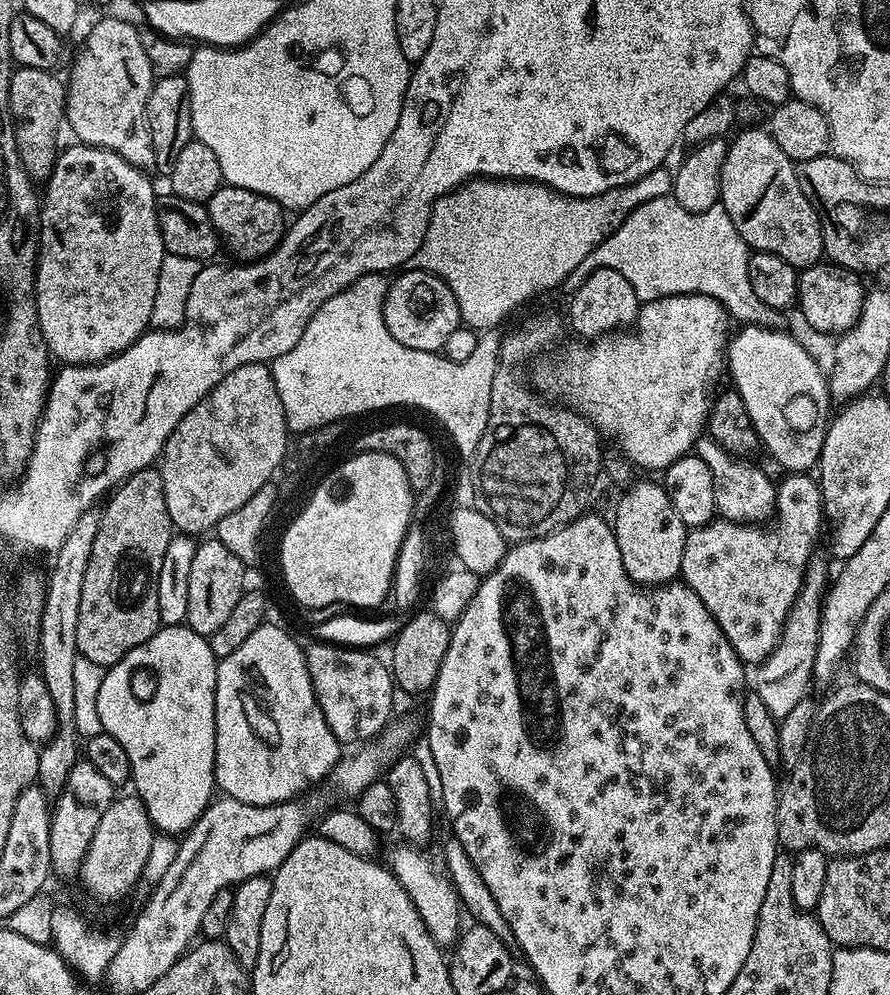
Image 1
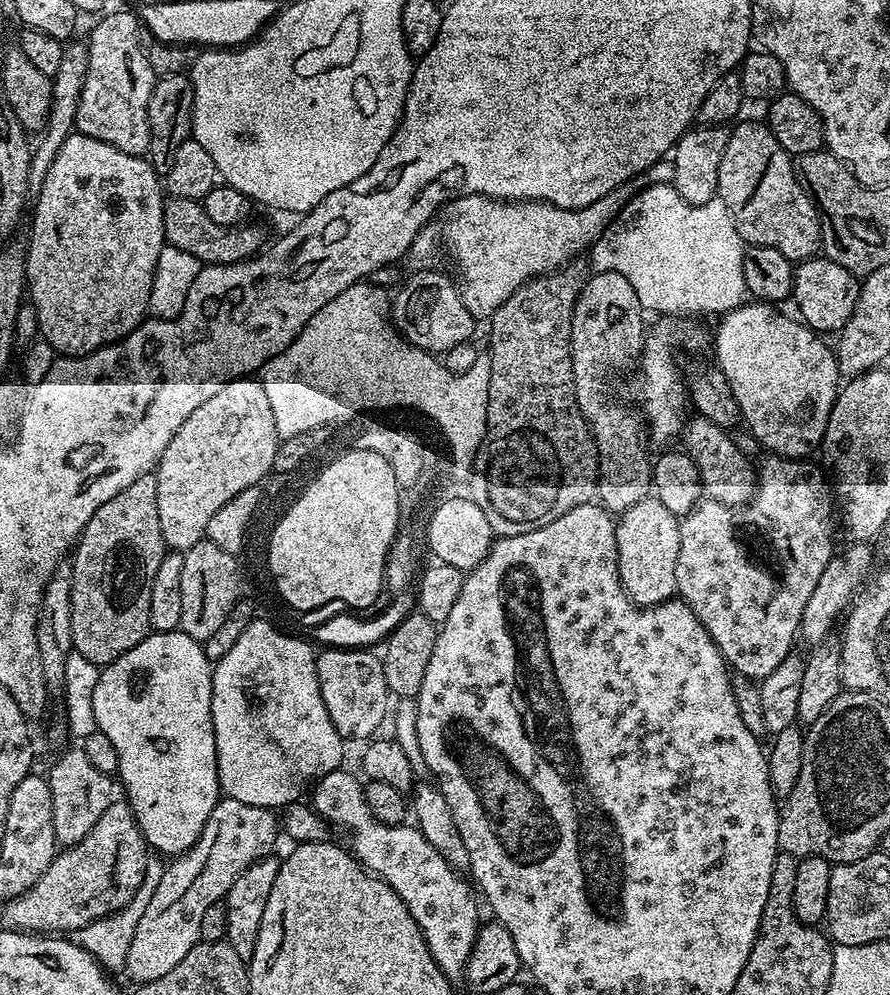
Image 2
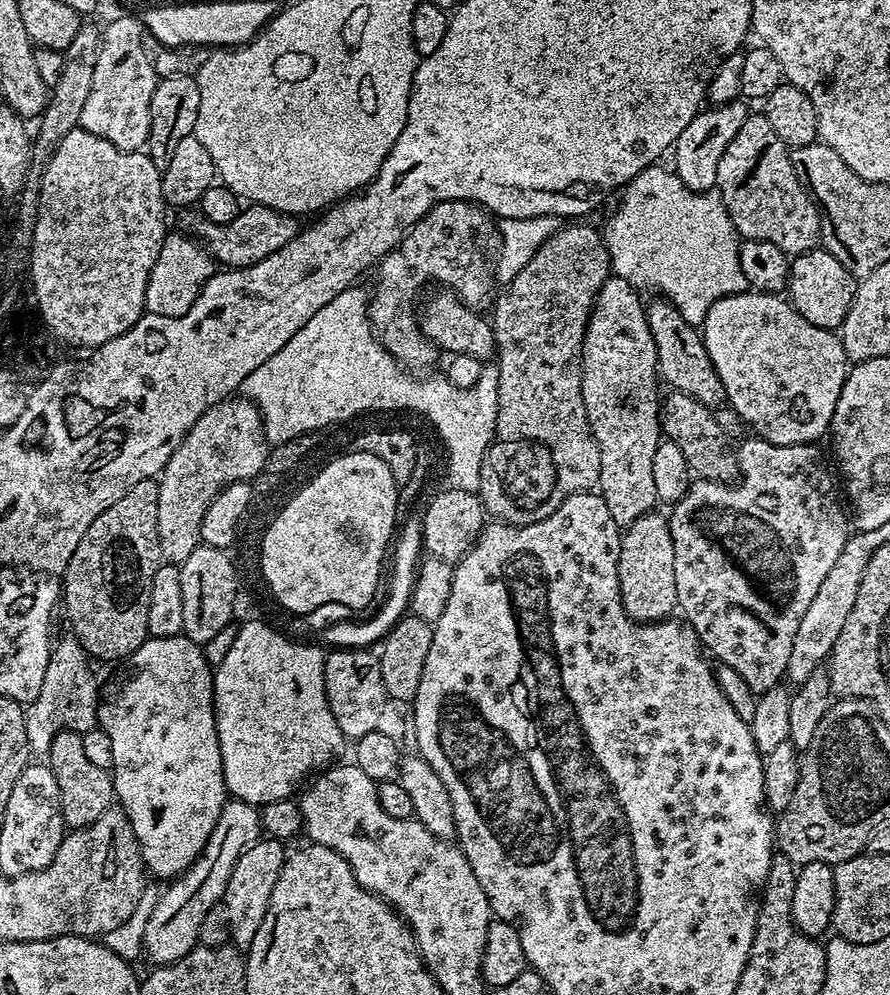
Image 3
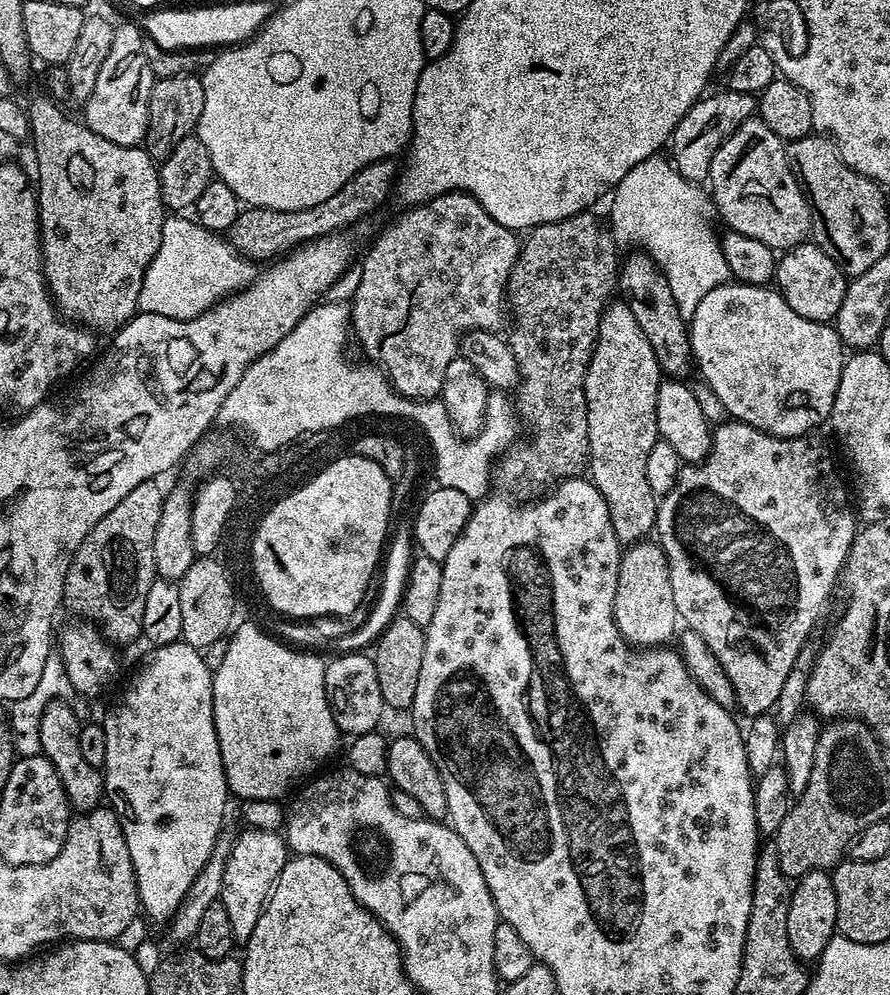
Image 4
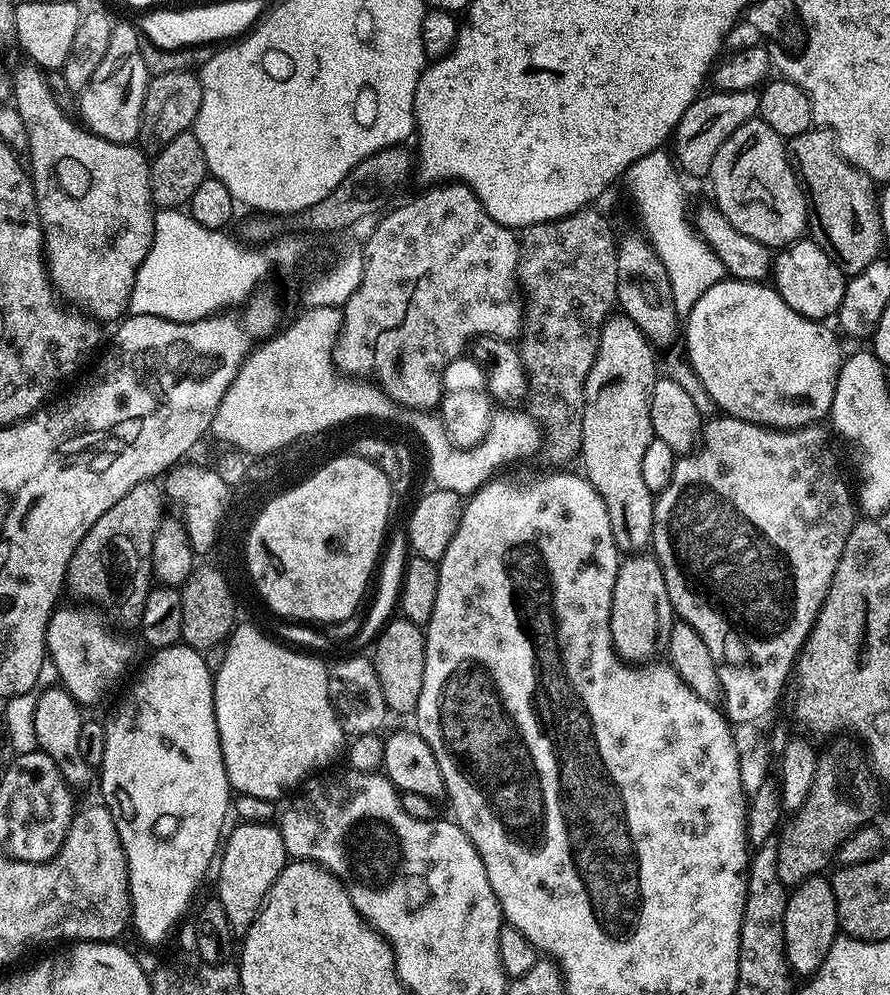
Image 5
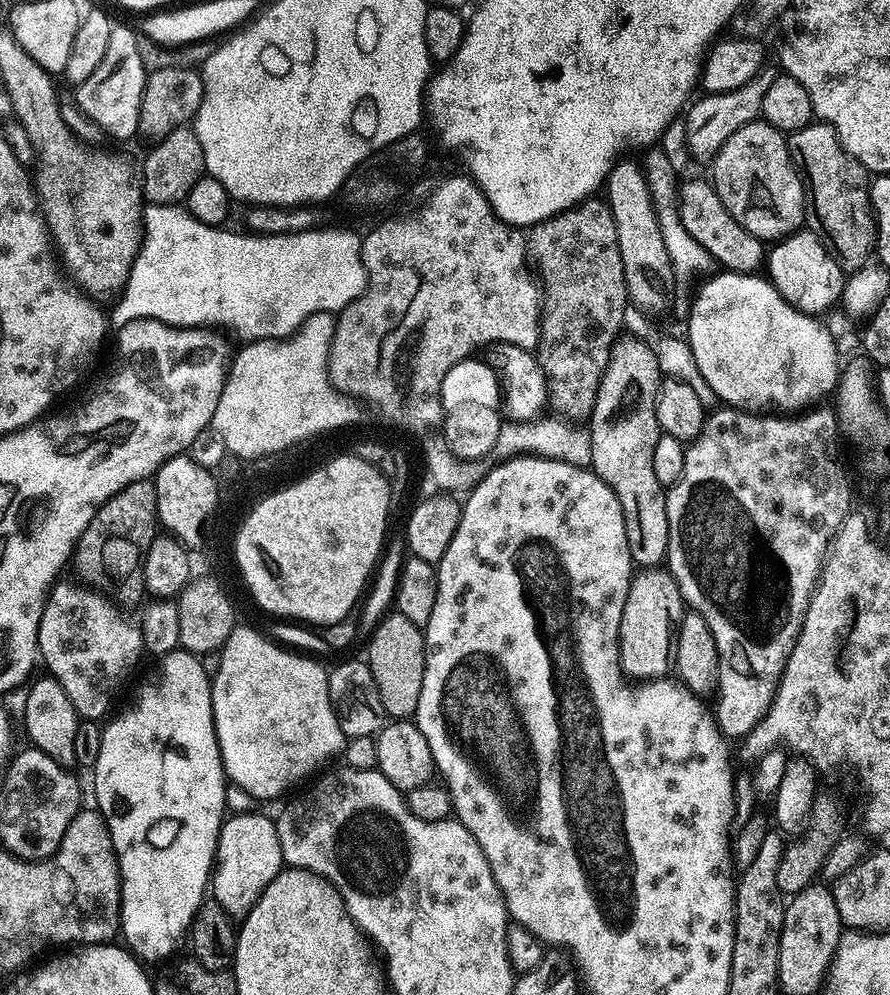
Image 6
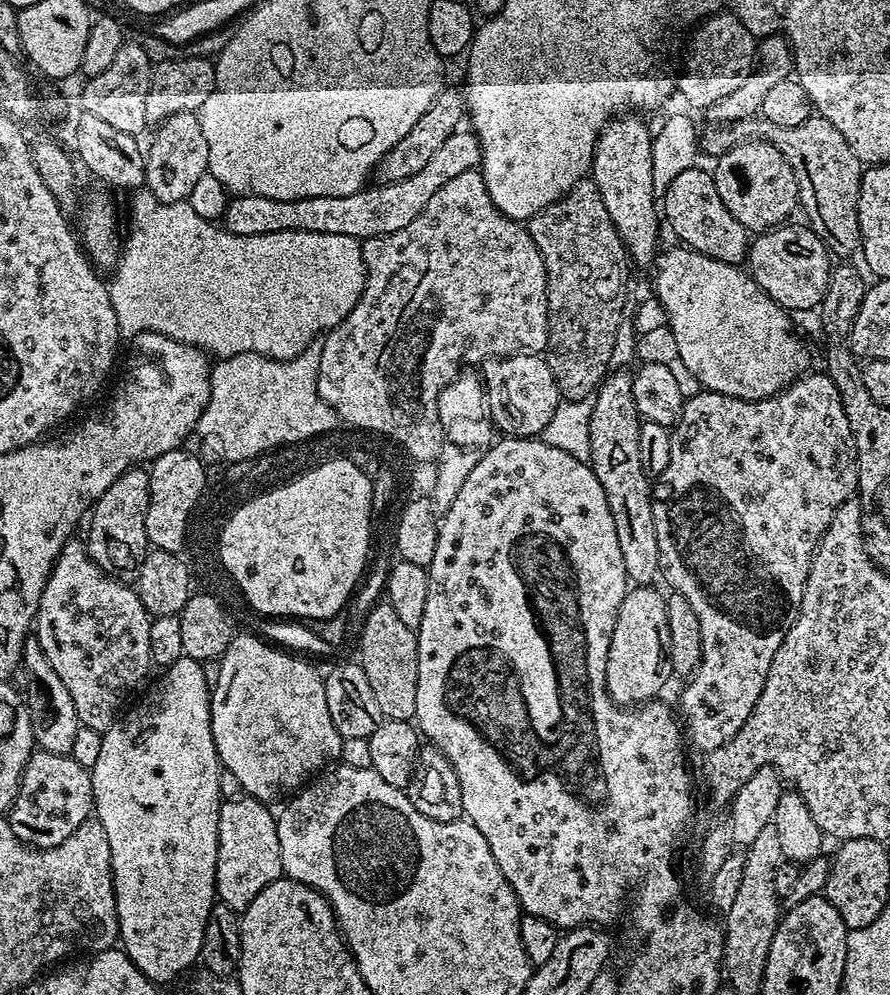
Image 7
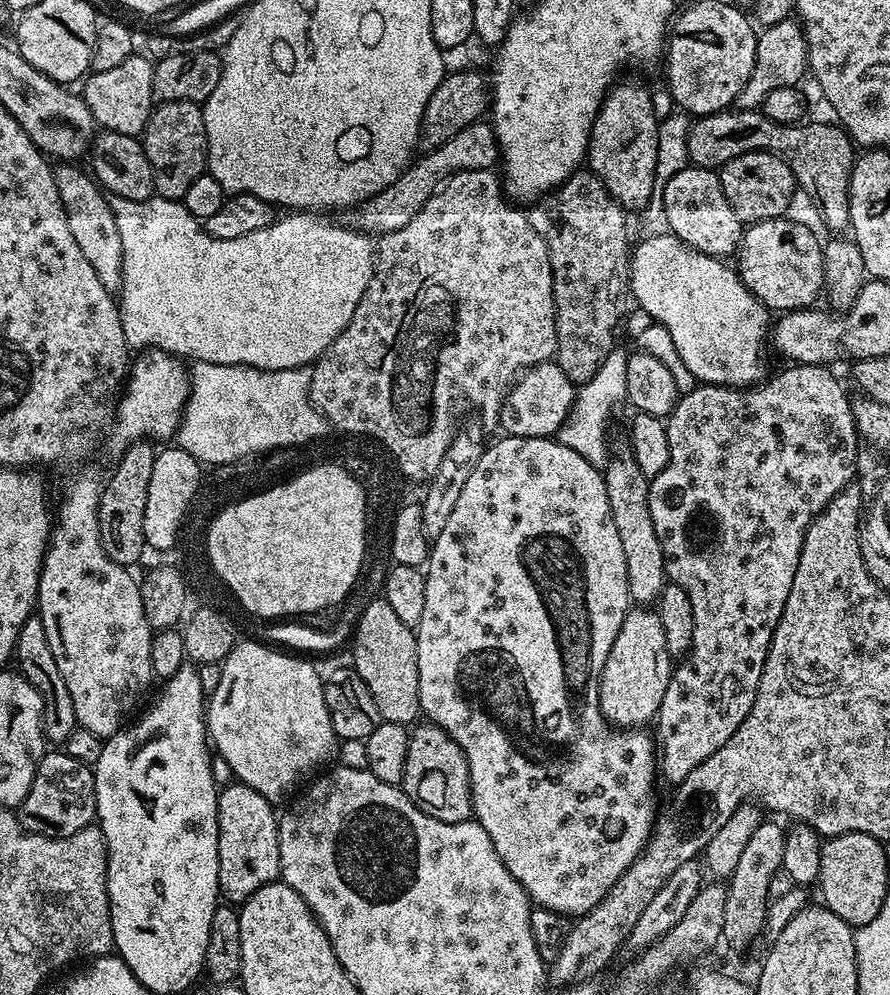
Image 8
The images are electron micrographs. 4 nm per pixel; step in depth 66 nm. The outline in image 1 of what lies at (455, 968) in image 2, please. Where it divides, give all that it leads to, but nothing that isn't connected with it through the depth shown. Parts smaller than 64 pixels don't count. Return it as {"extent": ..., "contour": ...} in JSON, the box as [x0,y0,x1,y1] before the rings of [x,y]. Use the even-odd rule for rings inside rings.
{"extent":[386,842,462,950],"contour":[[[407,842],[399,845],[389,854],[386,859],[387,867],[392,869],[394,875],[398,878],[398,882],[406,890],[406,894],[410,894],[410,898],[414,902],[414,906],[418,910],[418,914],[424,920],[426,930],[434,938],[434,942],[441,950],[448,950],[459,940],[462,931],[462,923],[460,924],[460,912],[462,913],[462,905],[460,895],[456,893],[452,886],[451,879],[447,875],[436,873],[436,868],[423,856],[419,847],[413,846]]]}

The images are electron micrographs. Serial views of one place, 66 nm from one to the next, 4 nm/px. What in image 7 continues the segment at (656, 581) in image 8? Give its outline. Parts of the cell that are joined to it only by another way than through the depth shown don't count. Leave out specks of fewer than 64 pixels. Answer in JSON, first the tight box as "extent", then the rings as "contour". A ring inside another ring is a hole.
{"extent":[589,370,661,586],"contour":[[[624,370],[613,371],[594,396],[589,422],[590,467],[598,482],[602,482],[610,514],[614,514],[614,530],[618,530],[618,546],[622,546],[622,562],[626,562],[629,581],[636,586],[648,586],[655,576],[661,575],[658,534],[654,530],[652,484],[640,448],[641,421],[628,420],[631,416],[634,416],[632,376]]]}

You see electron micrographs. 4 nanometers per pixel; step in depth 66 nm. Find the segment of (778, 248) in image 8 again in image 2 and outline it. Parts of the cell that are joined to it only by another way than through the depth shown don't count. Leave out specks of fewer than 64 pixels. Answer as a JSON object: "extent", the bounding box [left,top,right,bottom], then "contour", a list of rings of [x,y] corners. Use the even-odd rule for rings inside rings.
{"extent":[791,254,861,333],"contour":[[[817,254],[811,259],[801,260],[795,265],[792,274],[791,299],[796,300],[799,319],[807,324],[813,332],[839,333],[846,326],[850,314],[854,314],[854,306],[858,302],[861,281],[850,270],[838,266],[838,262]]]}

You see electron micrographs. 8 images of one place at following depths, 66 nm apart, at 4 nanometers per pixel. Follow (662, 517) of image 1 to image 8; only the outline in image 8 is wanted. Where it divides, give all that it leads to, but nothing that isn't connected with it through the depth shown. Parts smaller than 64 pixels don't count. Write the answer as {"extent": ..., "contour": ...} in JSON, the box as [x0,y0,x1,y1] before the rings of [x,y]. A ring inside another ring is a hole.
{"extent":[600,606,674,730],"contour":[[[648,606],[629,607],[600,675],[600,709],[609,724],[620,730],[636,730],[647,720],[655,721],[673,671],[674,658],[667,652],[658,612]]]}

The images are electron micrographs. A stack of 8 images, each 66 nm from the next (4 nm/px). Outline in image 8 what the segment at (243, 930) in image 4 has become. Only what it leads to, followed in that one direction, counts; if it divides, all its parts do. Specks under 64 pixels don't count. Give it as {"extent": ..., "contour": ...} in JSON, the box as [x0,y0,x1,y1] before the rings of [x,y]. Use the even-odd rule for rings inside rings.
{"extent":[216,782,280,906],"contour":[[[239,782],[219,789],[216,802],[218,834],[218,882],[225,901],[239,906],[262,886],[280,880],[280,826],[273,801]]]}

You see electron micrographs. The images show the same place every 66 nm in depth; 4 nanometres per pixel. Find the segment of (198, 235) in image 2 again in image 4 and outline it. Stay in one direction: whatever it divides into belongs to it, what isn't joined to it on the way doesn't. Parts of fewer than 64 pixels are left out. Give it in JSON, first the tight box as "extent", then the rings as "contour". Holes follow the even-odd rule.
{"extent":[226,158,398,262],"contour":[[[389,158],[367,164],[365,168],[358,170],[358,174],[349,178],[346,186],[338,190],[338,194],[330,194],[330,198],[326,198],[326,202],[318,202],[318,206],[293,212],[245,207],[240,217],[228,228],[226,239],[232,245],[232,249],[240,253],[244,259],[268,262],[291,252],[301,244],[317,240],[319,236],[328,236],[331,232],[346,230],[350,224],[356,223],[362,216],[368,216],[375,208],[380,207],[387,200],[388,195],[390,197],[393,195],[398,175],[396,162],[395,159]]]}

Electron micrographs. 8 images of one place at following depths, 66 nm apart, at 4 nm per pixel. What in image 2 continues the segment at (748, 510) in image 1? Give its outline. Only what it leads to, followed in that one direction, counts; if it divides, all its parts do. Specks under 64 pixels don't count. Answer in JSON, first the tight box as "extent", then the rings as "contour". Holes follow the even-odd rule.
{"extent":[682,414,758,506],"contour":[[[699,414],[693,417],[693,420],[691,417],[684,425],[682,451],[694,462],[694,466],[698,466],[703,495],[728,506],[747,504],[756,493],[758,472],[754,464],[752,468],[747,454],[728,437],[731,435],[725,429],[714,426],[714,422]]]}

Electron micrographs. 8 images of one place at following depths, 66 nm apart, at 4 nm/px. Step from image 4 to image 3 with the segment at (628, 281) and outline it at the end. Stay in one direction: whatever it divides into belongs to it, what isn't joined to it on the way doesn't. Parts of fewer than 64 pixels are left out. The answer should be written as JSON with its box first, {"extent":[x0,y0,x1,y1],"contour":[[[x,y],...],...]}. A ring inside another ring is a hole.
{"extent":[644,299,728,410],"contour":[[[655,299],[647,301],[644,317],[654,338],[659,379],[663,383],[665,380],[669,389],[686,394],[702,402],[707,408],[715,410],[721,407],[728,395],[710,362],[703,335],[690,322],[686,322],[686,318],[682,318],[682,314],[678,314],[678,310],[668,300]]]}

